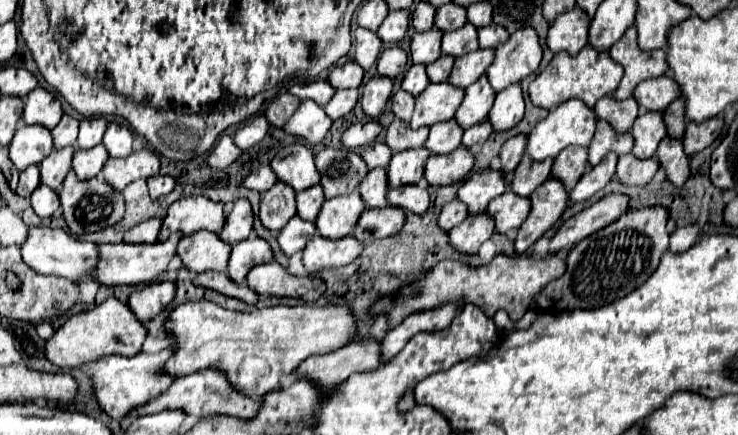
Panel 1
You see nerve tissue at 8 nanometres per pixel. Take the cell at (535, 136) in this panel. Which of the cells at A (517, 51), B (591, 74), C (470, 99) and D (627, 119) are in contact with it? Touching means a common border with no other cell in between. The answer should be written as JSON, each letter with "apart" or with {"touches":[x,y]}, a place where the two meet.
{"A":"apart","B":{"touches":[571,99]},"C":"apart","D":{"touches":[595,114]}}

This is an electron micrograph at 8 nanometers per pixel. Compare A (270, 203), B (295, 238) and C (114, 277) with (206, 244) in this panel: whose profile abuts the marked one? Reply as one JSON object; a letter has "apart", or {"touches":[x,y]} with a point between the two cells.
{"A":"apart","B":"apart","C":{"touches":[177,245]}}

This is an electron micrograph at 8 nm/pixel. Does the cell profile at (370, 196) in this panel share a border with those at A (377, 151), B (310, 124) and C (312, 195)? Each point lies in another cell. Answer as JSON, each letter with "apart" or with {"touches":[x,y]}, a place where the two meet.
{"A":{"touches":[377,167]},"B":"apart","C":"apart"}

